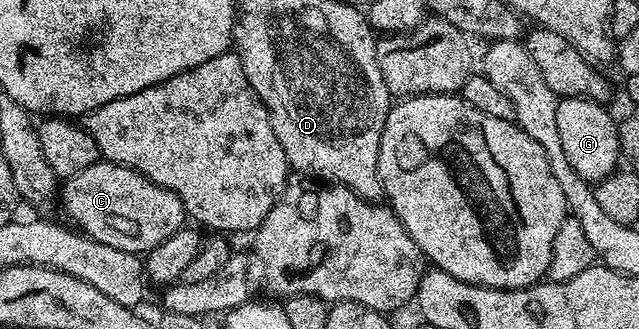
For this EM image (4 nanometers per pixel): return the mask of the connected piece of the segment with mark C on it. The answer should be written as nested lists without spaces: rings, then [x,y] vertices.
[[[98,160],[90,164],[90,168],[82,168],[82,172],[78,172],[72,178],[63,179],[62,196],[63,192],[64,210],[69,218],[67,221],[88,237],[102,244],[110,244],[110,248],[122,248],[122,252],[143,255],[162,244],[166,236],[174,236],[174,232],[185,229],[186,226],[184,205],[173,190],[162,188],[138,171],[119,166],[116,162]]]

